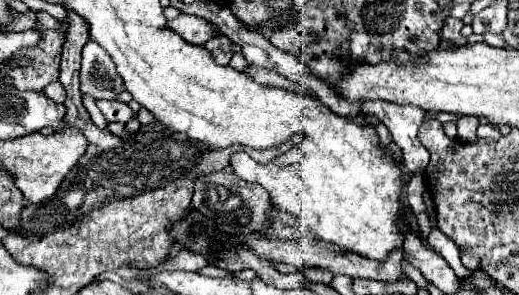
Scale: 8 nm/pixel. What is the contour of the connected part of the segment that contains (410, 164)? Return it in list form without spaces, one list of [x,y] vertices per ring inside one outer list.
[[[366,101],[366,105],[362,103],[362,113],[372,113],[388,127],[388,131],[398,131],[390,135],[402,151],[402,163],[406,171],[414,173],[418,169],[426,169],[430,153],[418,139],[420,125],[428,115],[424,109],[412,105],[394,105],[386,101]]]

